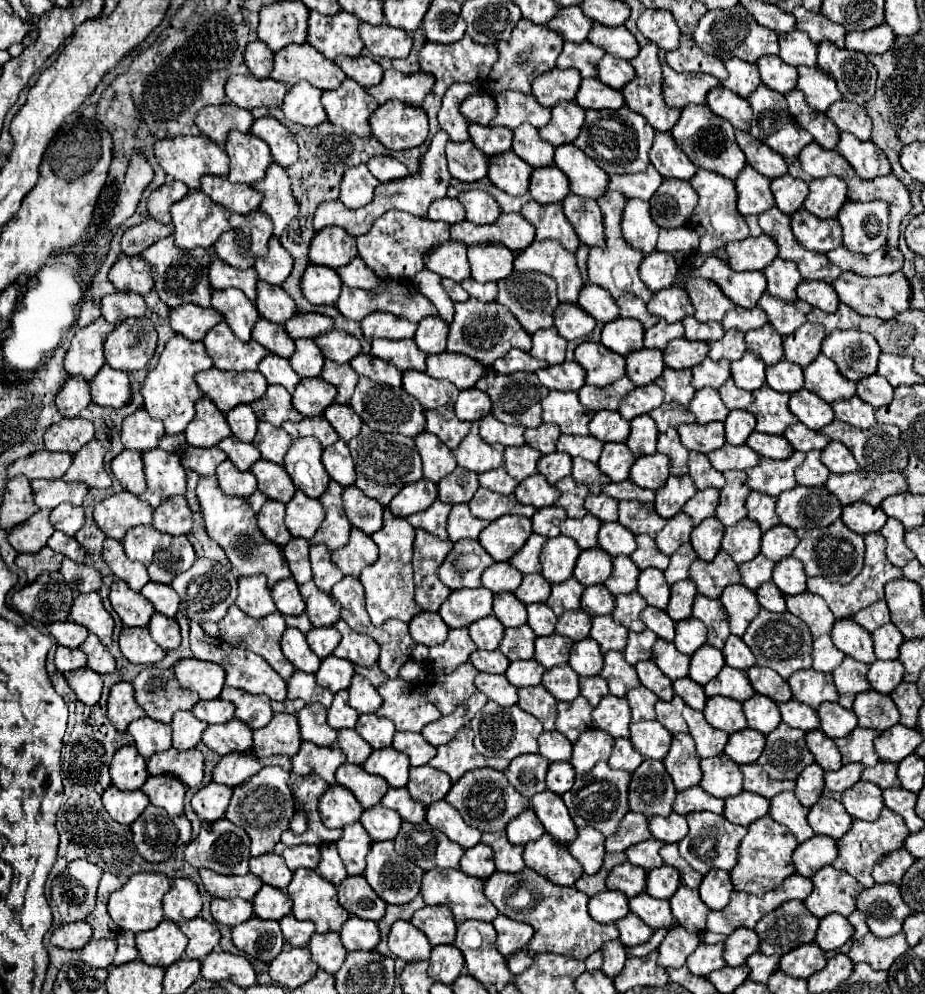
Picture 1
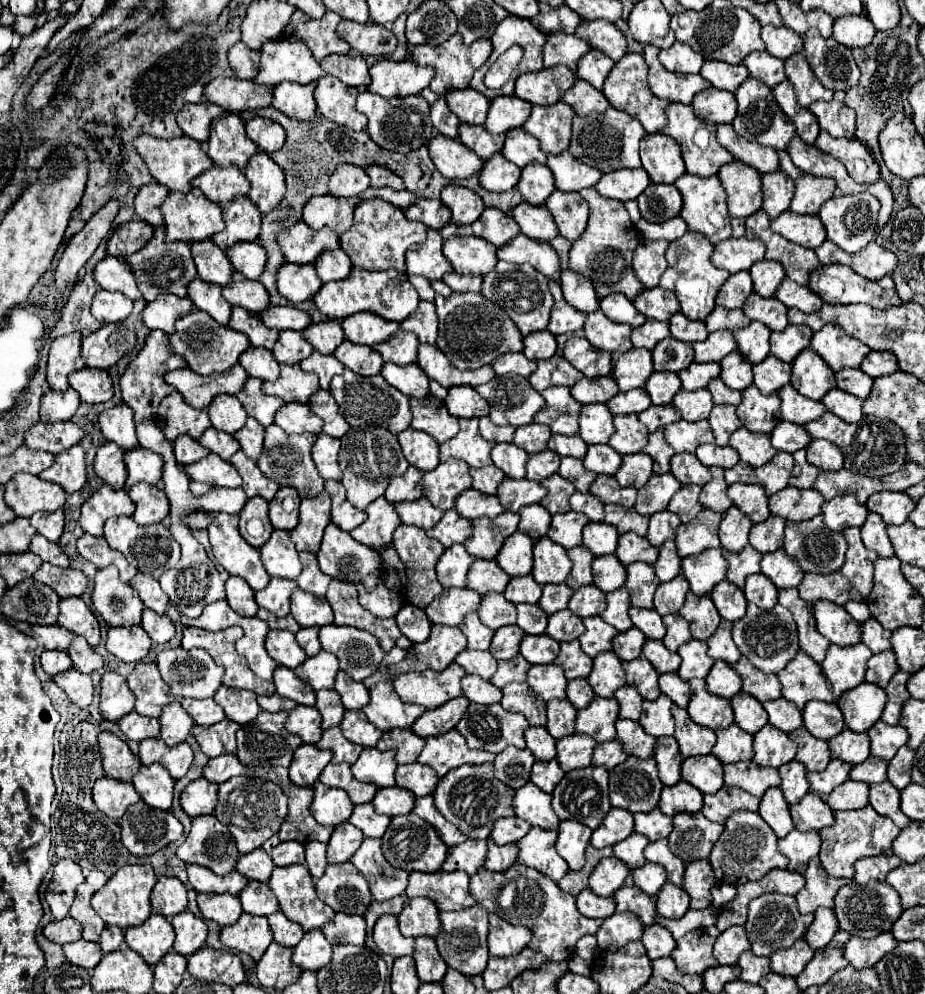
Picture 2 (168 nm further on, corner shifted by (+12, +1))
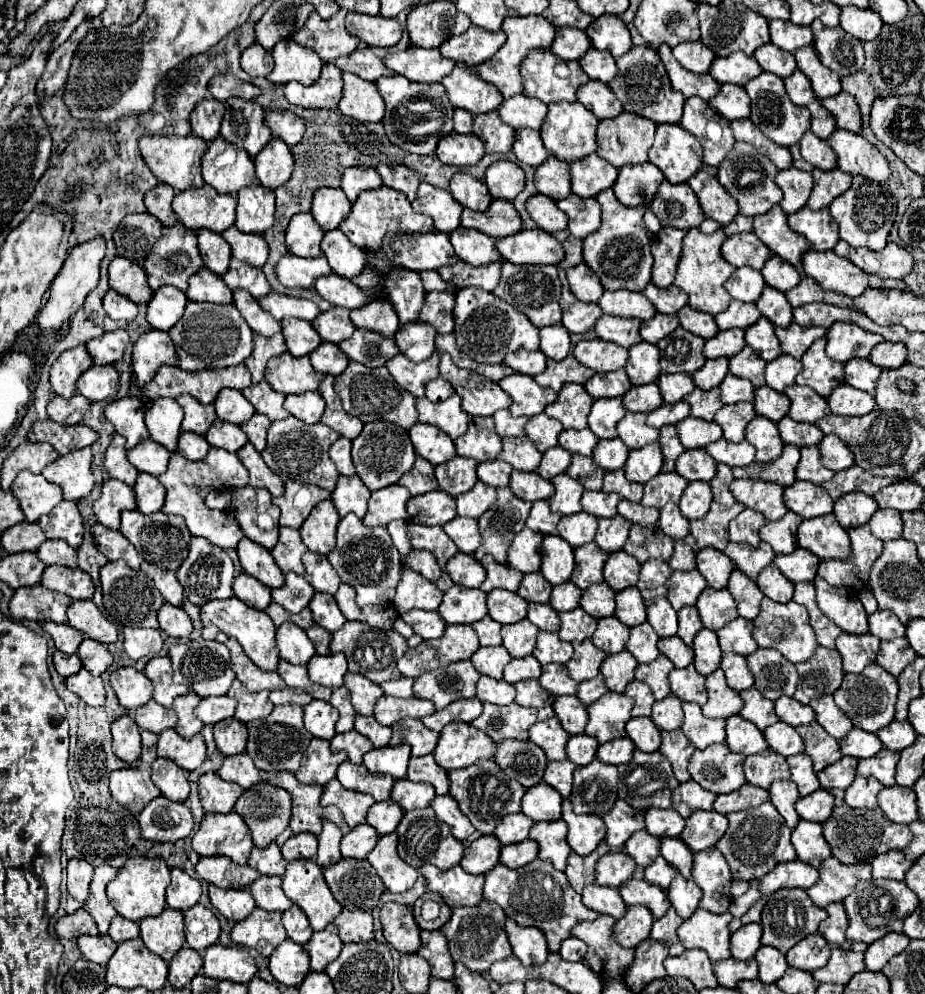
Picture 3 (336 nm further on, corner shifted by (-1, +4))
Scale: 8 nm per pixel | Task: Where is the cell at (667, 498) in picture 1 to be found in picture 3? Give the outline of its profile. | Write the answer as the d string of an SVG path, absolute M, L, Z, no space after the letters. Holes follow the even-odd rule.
M660 472L658 476L654 476L654 480L644 484L644 498L640 504L662 508L668 502L680 502L680 496L686 490L686 486L688 486L688 480L678 476L676 472L670 472L670 474Z

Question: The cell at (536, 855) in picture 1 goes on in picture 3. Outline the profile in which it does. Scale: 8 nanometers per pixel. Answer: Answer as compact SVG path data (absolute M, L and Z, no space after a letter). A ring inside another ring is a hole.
M564 820L536 822L534 828L530 830L530 838L536 840L540 846L538 858L554 864L554 868L558 868L560 872L566 870L566 860L572 852L566 842L566 832L568 824Z

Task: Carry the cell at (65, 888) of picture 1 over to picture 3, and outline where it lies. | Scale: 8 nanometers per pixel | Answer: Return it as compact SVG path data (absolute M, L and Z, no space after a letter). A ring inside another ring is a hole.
M72 858L68 862L68 896L66 896L66 912L72 914L84 906L88 898L88 886L92 880L92 864L84 858Z

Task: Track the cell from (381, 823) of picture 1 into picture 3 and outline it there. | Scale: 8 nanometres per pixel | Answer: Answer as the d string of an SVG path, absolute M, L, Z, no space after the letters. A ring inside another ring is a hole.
M376 802L368 810L368 824L378 830L378 834L392 834L400 824L404 812L394 802Z

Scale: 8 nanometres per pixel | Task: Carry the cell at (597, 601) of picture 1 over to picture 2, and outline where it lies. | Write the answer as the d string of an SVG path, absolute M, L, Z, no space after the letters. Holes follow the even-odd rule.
M595 585L579 587L569 601L569 609L581 619L601 615L605 609L605 593L599 591Z

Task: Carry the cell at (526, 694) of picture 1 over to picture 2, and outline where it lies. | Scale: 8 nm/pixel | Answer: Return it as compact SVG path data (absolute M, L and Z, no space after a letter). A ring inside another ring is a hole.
M509 683L503 687L501 705L507 711L523 713L529 725L545 725L547 723L547 703L541 701L527 683Z

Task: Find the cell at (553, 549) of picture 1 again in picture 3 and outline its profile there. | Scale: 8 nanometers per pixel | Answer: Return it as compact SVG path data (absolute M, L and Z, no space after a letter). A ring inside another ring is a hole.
M544 536L542 540L542 568L544 578L556 586L570 580L574 570L574 550L560 536Z

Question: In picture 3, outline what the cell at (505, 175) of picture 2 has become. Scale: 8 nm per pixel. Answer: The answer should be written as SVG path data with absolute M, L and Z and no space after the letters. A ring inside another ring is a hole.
M508 160L494 162L486 170L484 184L488 186L494 198L514 200L516 194L524 188L524 170L516 162L508 162Z

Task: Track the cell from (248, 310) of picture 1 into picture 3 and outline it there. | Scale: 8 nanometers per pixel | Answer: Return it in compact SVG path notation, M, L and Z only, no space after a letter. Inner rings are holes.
M202 268L190 278L190 288L186 290L188 300L212 302L212 304L232 304L232 290L224 284L220 276L214 276L208 268Z

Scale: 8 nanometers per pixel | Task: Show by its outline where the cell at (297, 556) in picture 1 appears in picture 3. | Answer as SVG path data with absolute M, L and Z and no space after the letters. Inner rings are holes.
M288 526L280 528L280 538L278 544L272 550L272 556L276 560L276 564L280 566L280 570L284 574L288 572L296 572L296 574L304 574L304 566L302 566L302 554L306 552L306 544L300 538L300 532Z

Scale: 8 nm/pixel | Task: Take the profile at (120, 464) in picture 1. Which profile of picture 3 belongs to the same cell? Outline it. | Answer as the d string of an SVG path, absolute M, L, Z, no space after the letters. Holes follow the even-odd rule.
M114 436L112 444L106 450L106 458L104 458L104 468L108 470L108 474L124 484L128 484L130 488L134 488L136 478L138 478L138 470L128 462L126 456L126 440L122 440L122 436Z

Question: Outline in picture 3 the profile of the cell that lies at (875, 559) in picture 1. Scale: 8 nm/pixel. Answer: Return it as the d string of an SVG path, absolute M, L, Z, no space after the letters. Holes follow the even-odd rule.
M856 526L848 530L850 540L852 540L852 558L846 562L840 560L822 560L818 568L818 576L824 578L830 586L840 588L856 588L862 590L868 586L870 570L876 558L882 552L882 540L878 540L872 532L870 526Z

